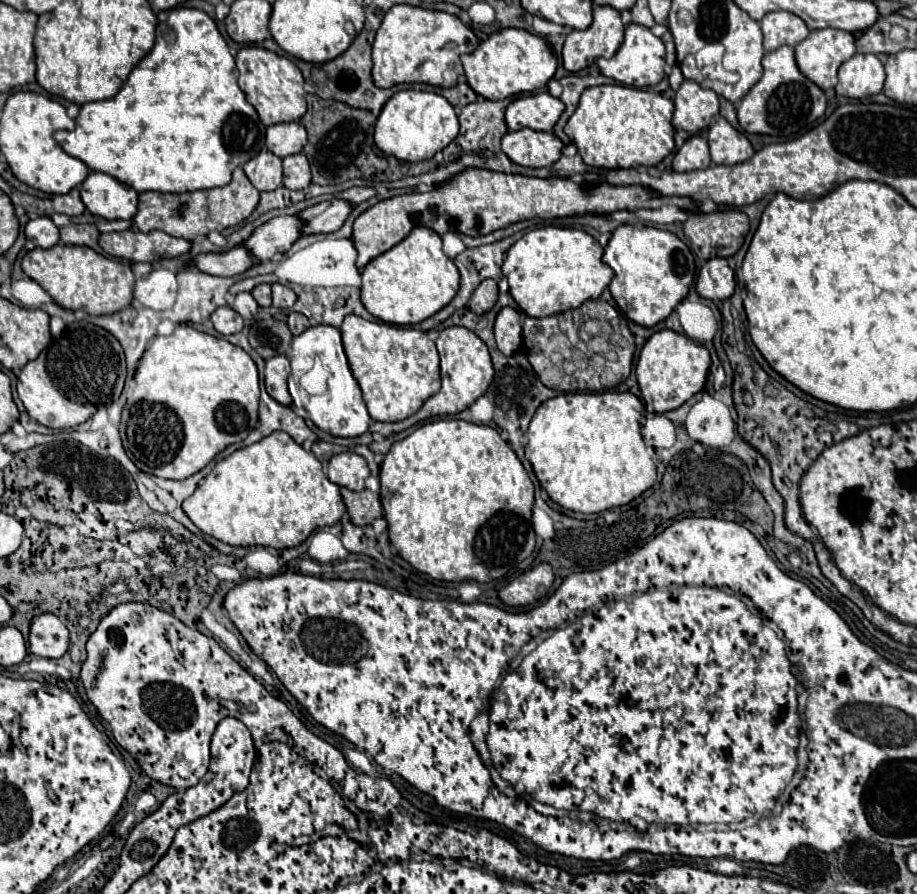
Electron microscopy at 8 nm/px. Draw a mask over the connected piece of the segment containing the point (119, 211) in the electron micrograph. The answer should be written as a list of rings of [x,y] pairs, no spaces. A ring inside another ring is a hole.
[[[90,171],[78,189],[86,209],[96,217],[132,219],[136,215],[138,193],[106,173]]]

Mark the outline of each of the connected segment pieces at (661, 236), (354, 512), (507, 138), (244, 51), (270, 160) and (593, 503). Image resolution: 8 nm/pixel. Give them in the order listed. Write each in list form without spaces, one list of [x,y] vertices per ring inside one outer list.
[[[620,225],[604,248],[602,261],[614,269],[610,293],[617,307],[629,320],[642,327],[652,327],[666,319],[688,295],[694,281],[694,257],[688,245],[674,233],[656,227]]]
[[[342,487],[340,493],[346,503],[350,521],[354,525],[370,525],[376,517],[382,517],[382,505],[378,493],[372,493],[370,489],[350,491],[346,487]]]
[[[520,129],[502,137],[502,151],[522,167],[550,167],[562,155],[562,141],[554,133]]]
[[[242,47],[236,53],[236,65],[240,71],[240,89],[246,101],[254,105],[260,121],[268,127],[274,123],[298,121],[307,111],[304,77],[300,69],[286,57],[280,57],[264,47]]]
[[[266,149],[244,163],[242,169],[258,191],[272,191],[283,185],[282,159]]]
[[[562,393],[544,401],[524,435],[525,456],[550,499],[580,513],[626,505],[657,479],[659,460],[642,435],[642,401],[632,393]]]

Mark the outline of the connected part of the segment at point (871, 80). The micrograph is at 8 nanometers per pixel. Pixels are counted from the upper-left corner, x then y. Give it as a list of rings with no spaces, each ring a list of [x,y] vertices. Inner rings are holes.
[[[856,53],[838,69],[838,95],[850,99],[864,99],[880,93],[884,87],[884,65],[876,55]]]

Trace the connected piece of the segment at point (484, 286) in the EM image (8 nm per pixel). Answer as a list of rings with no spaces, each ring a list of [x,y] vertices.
[[[484,279],[476,287],[474,295],[470,297],[470,307],[476,305],[476,307],[480,307],[486,313],[486,311],[490,311],[494,307],[496,299],[498,299],[498,285],[496,285],[496,281],[494,279]]]

